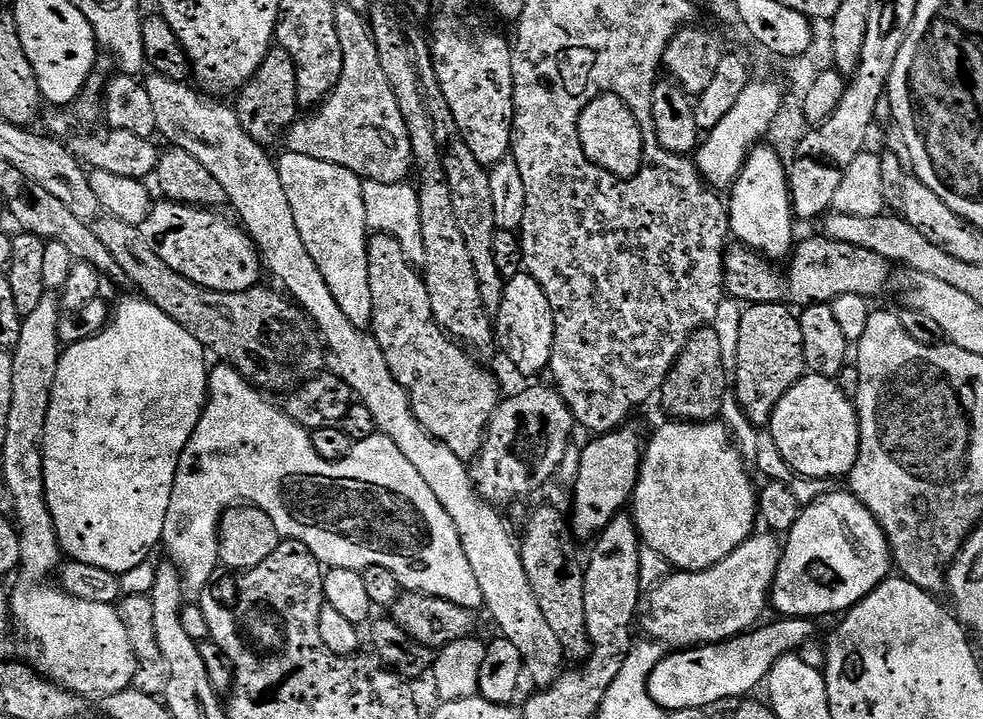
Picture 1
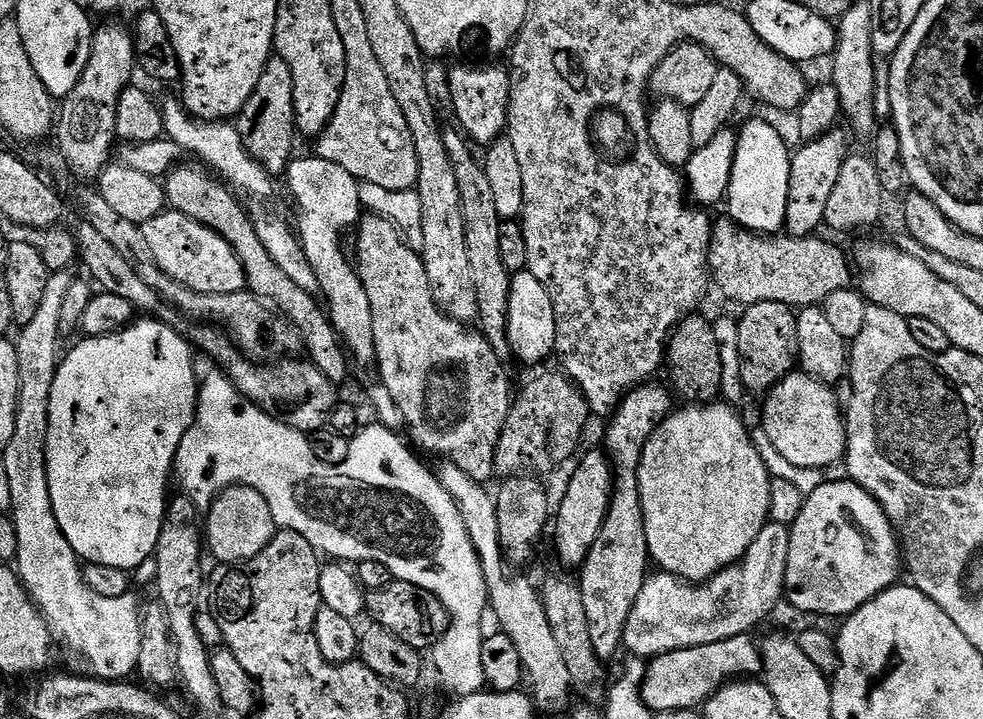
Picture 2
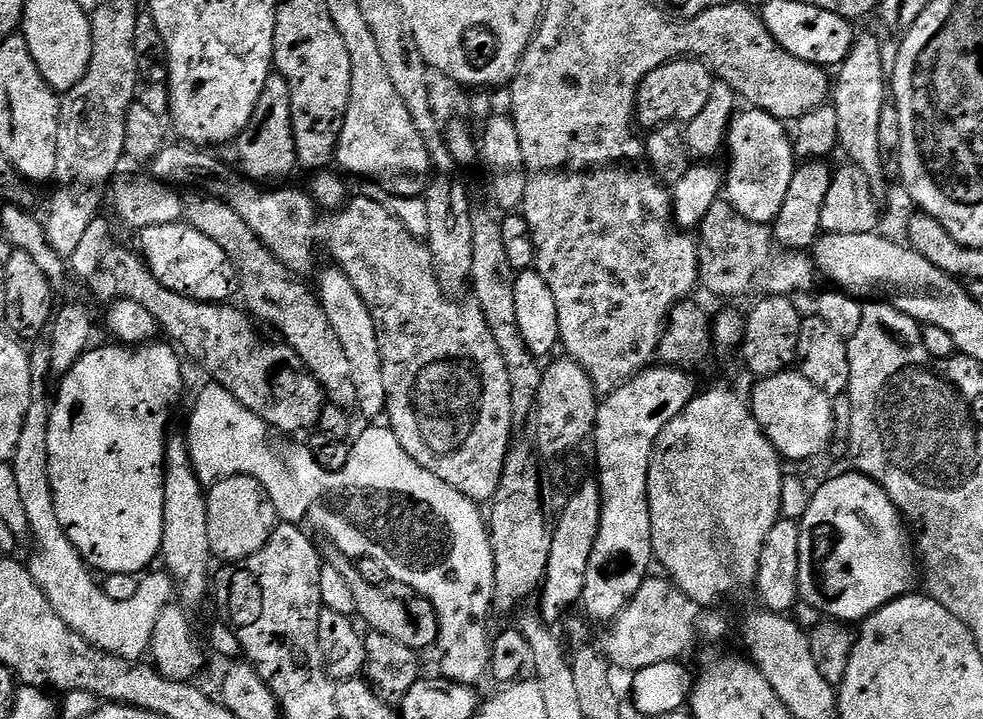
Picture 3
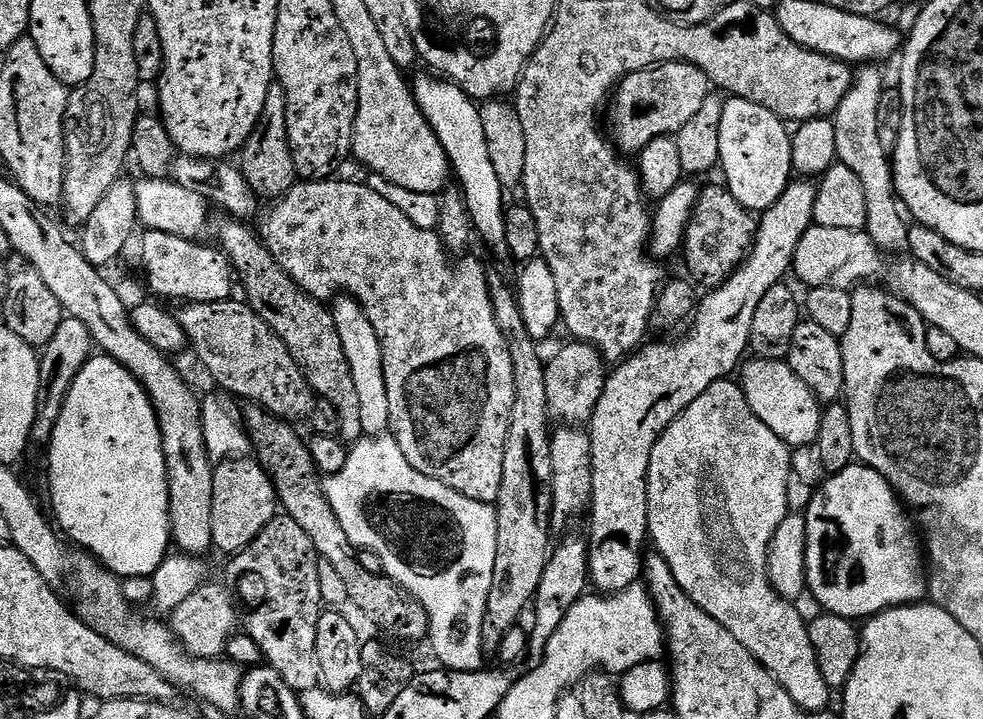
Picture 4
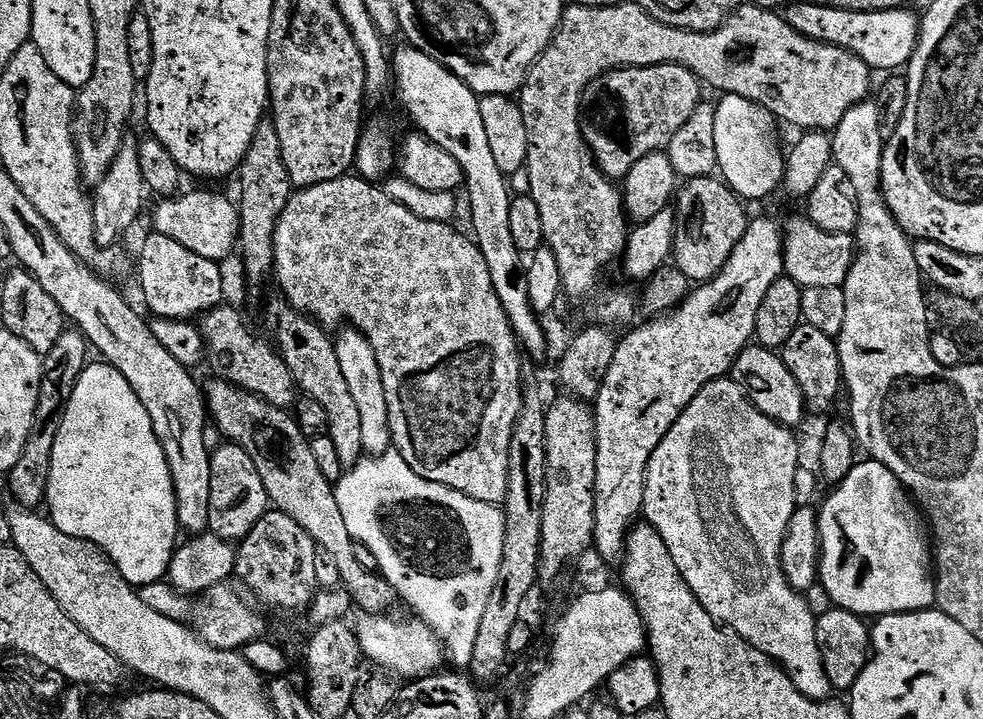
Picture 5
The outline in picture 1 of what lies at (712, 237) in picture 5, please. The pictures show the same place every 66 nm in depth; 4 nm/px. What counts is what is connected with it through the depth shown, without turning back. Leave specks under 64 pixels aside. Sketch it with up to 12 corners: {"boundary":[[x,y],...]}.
{"boundary":[[823,234],[783,276],[751,248],[724,253],[725,293],[803,310],[891,286],[892,261]]}

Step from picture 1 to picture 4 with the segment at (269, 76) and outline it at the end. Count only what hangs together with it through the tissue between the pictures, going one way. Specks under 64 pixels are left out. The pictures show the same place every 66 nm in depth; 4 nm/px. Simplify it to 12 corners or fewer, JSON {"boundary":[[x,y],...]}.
{"boundary":[[273,82],[238,153],[253,197],[275,202],[298,183],[286,94]]}

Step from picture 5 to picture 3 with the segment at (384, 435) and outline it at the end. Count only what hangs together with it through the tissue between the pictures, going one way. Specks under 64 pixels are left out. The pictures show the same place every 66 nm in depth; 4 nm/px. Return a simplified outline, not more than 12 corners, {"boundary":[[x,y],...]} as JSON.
{"boundary":[[341,268],[320,276],[320,305],[350,362],[359,411],[385,415],[376,323]]}

